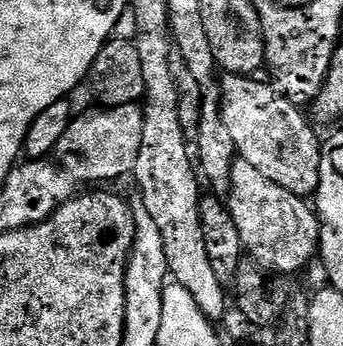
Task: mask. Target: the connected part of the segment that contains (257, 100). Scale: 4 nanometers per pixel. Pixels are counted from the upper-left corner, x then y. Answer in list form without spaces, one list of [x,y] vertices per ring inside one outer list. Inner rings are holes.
[[[225,73],[224,76],[220,78],[223,118],[227,122],[228,129],[231,130],[232,138],[235,139],[235,147],[237,148],[240,160],[251,163],[251,167],[255,167],[255,171],[259,171],[262,175],[267,175],[267,179],[271,179],[271,183],[279,183],[279,187],[283,187],[283,191],[291,191],[291,195],[295,195],[296,197],[304,197],[306,199],[312,198],[319,187],[319,167],[321,166],[321,147],[323,144],[322,138],[317,138],[316,131],[318,132],[318,130],[311,124],[310,118],[306,116],[306,114],[305,118],[304,115],[301,114],[304,112],[302,112],[298,106],[294,105],[293,102],[277,88],[276,84],[270,83],[268,80],[266,80],[267,82],[257,80],[261,79],[254,79],[252,76],[238,75],[236,73]]]

